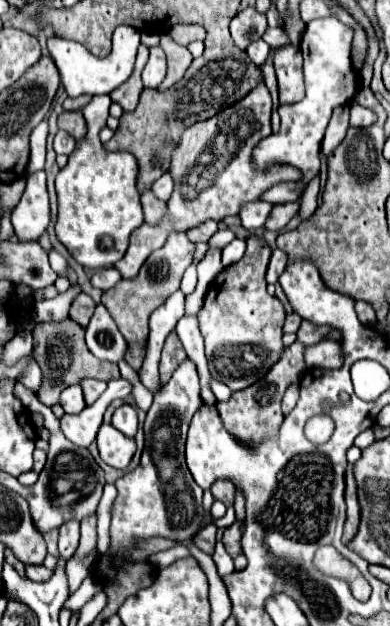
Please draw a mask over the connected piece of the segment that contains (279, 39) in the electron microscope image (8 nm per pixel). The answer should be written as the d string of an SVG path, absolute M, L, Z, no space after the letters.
M268 27L266 29L266 33L262 36L262 39L272 47L272 49L276 47L280 47L280 45L284 45L286 43L286 35L284 35L284 31L280 29L280 27Z

